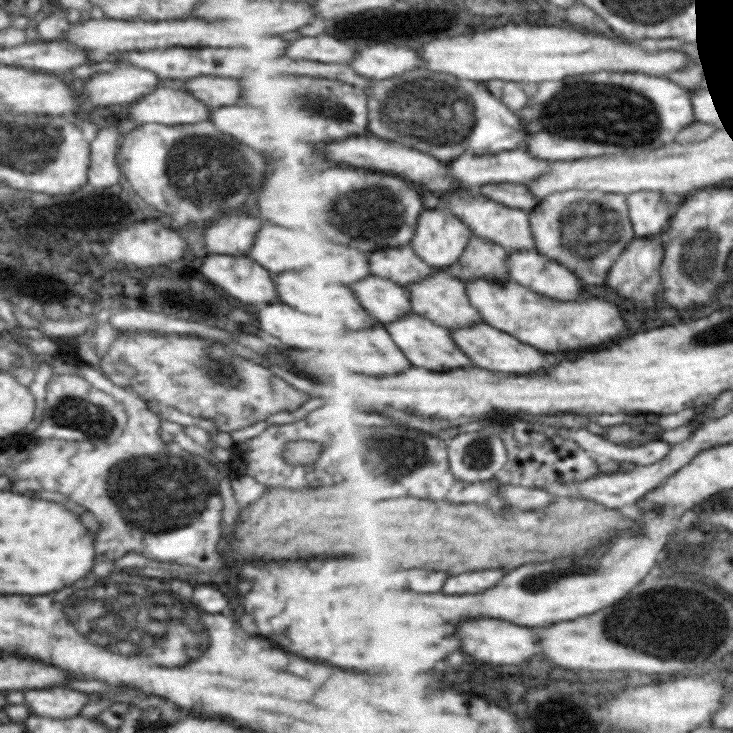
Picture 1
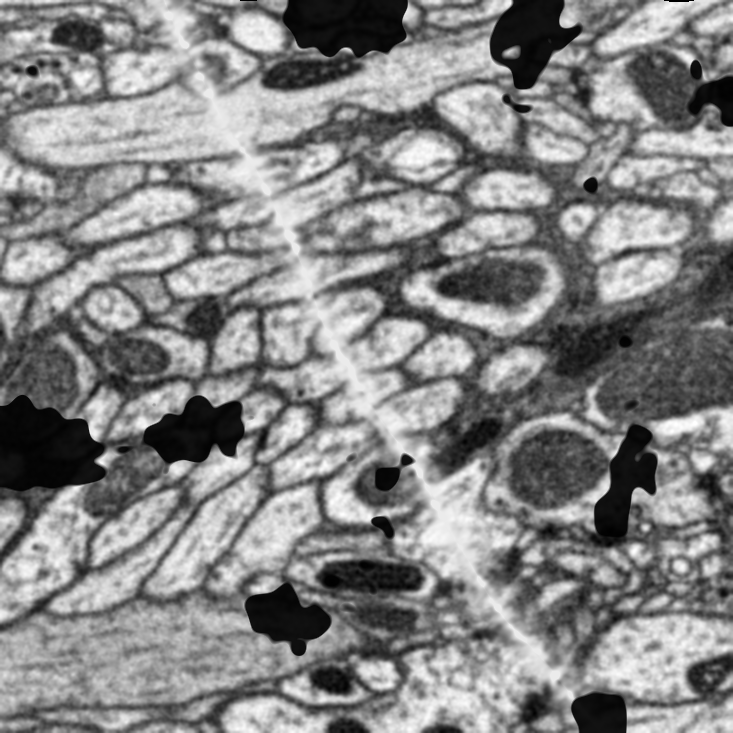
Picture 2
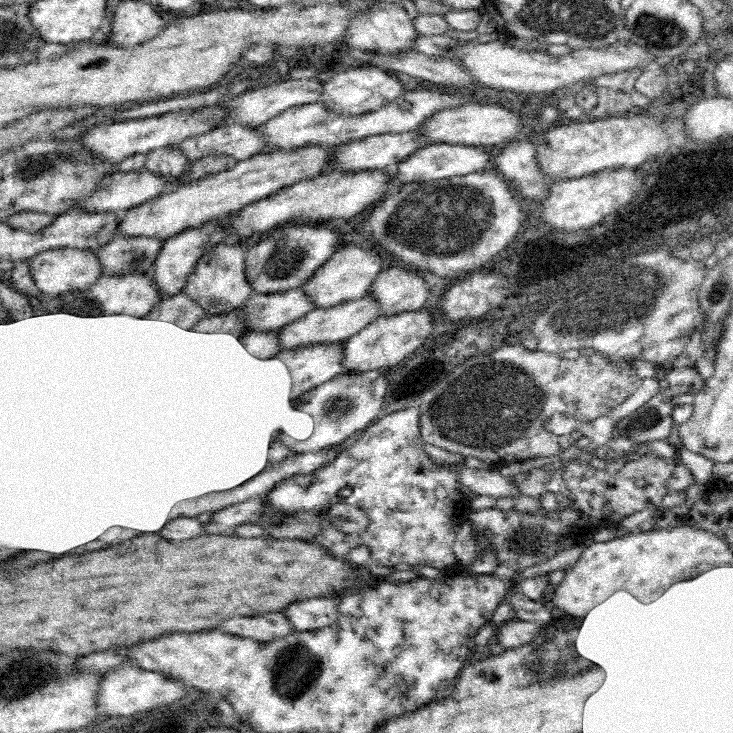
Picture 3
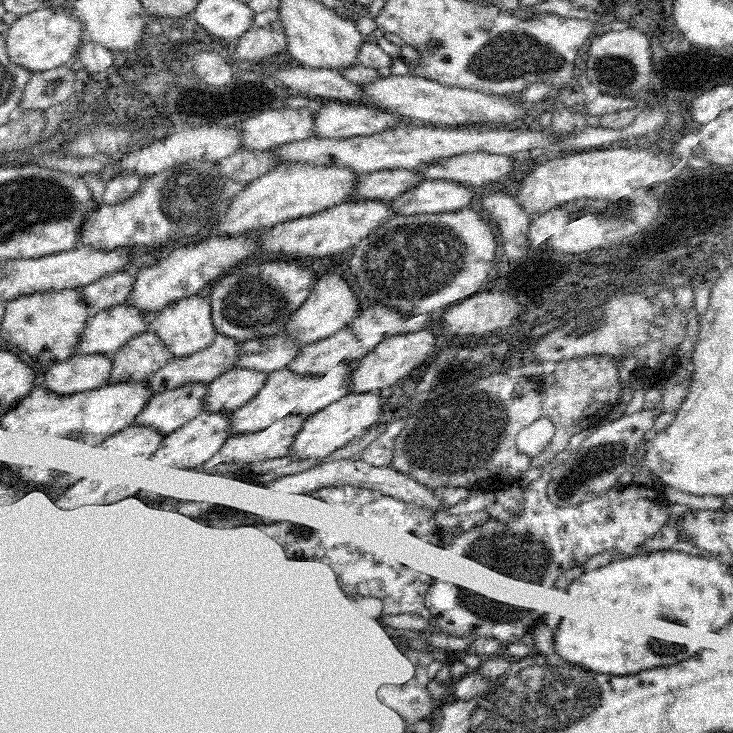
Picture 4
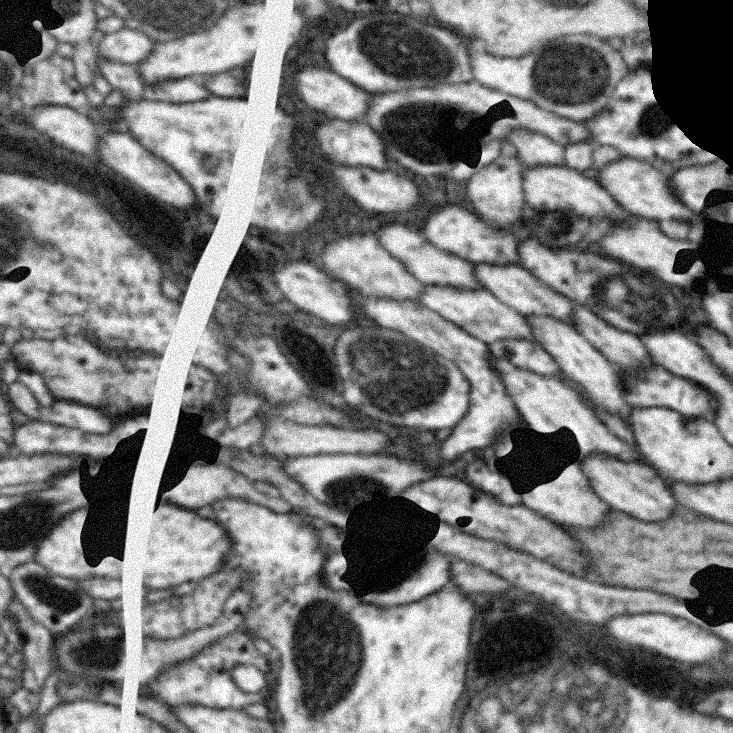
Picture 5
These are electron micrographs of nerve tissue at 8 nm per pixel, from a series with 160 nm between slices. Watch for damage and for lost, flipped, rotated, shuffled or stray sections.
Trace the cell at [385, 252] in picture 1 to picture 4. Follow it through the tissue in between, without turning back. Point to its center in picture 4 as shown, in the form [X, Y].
[202, 368]

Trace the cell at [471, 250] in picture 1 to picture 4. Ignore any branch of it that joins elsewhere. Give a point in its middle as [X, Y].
[143, 357]

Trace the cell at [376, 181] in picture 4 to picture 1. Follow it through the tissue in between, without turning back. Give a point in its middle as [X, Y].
[215, 92]

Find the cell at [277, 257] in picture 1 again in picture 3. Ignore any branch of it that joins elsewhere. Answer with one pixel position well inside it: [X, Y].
[331, 325]

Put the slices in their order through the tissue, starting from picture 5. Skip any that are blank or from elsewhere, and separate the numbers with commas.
5, 2, 3, 4, 1

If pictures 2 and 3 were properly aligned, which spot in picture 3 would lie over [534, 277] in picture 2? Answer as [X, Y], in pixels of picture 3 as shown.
[464, 213]

